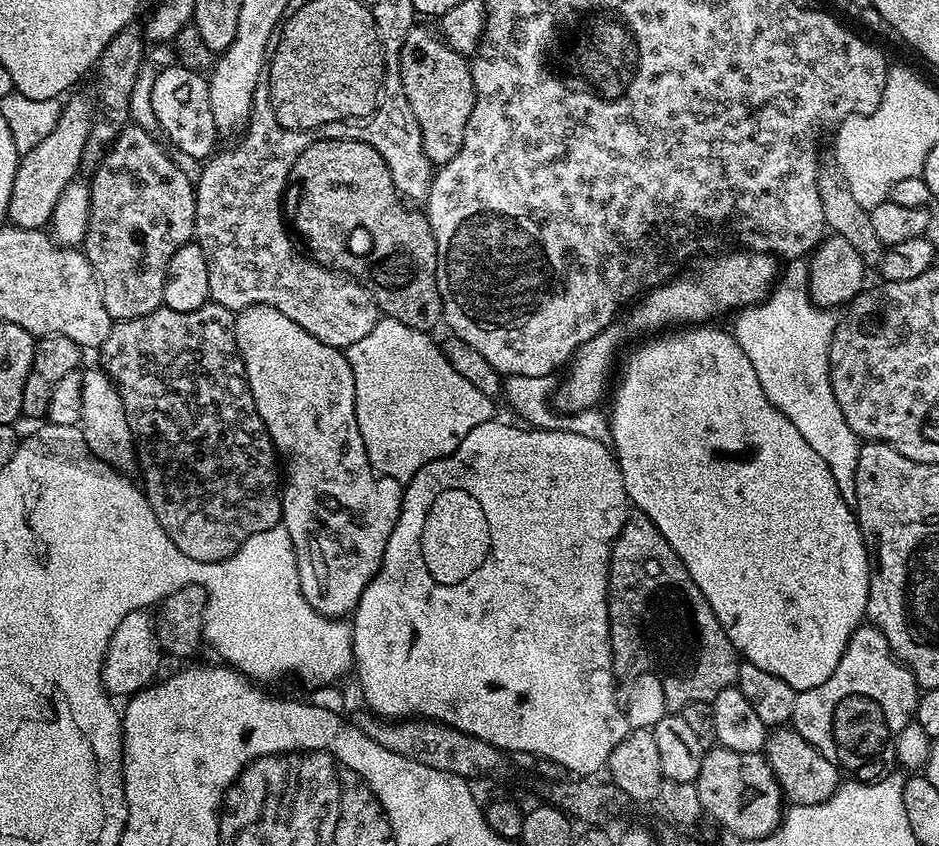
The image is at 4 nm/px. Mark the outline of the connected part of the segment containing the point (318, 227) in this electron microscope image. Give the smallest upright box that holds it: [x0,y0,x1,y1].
[284,136,442,333]

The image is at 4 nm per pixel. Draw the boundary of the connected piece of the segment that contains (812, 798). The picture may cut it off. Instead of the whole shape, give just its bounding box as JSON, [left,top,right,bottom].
[763,726,842,806]

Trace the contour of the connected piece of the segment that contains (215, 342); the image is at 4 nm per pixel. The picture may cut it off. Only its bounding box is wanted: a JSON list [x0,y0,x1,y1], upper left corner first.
[98,302,282,562]

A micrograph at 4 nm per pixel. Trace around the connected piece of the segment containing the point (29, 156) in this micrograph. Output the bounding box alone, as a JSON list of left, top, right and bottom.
[7,96,94,229]

